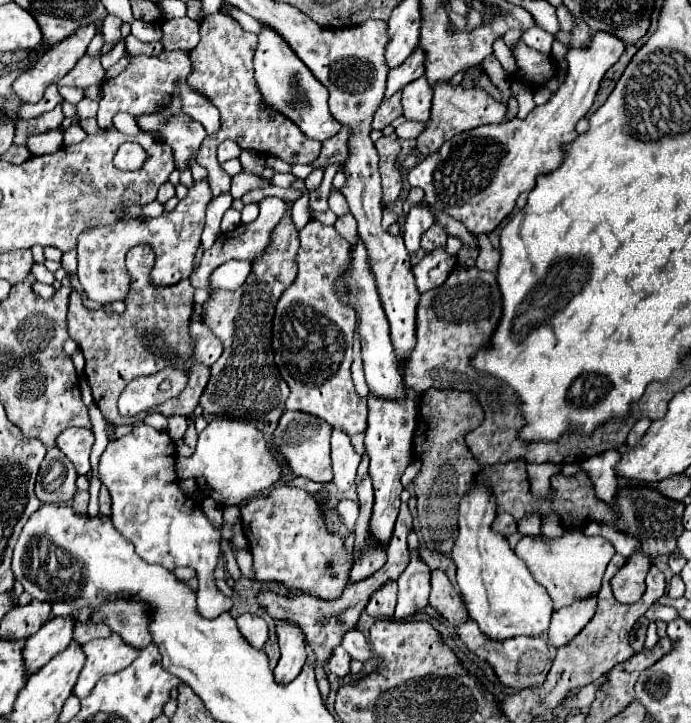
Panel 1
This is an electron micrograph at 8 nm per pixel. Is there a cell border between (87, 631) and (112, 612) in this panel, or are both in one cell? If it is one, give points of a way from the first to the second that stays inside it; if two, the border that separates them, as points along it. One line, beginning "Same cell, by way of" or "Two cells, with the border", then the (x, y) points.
Two cells, with the border (92, 622), (106, 623), (111, 628), (112, 633)

